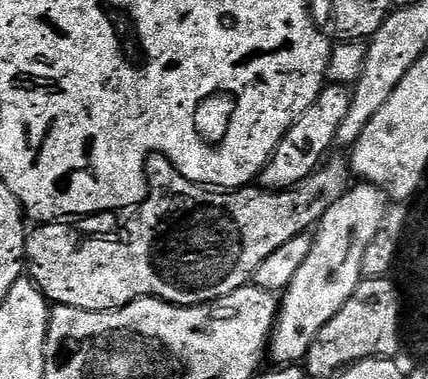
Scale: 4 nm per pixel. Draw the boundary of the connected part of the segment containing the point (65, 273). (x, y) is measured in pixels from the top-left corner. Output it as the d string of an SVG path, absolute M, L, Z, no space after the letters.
M154 153L148 156L144 166L144 172L148 178L148 195L144 198L138 210L129 214L132 216L121 225L120 232L117 235L112 231L106 232L105 235L100 231L92 231L87 235L86 232L79 231L76 227L71 227L73 224L68 221L57 221L37 226L29 234L28 244L26 245L27 274L32 282L40 288L41 293L44 294L44 298L48 300L49 304L73 307L83 311L116 311L119 307L130 305L135 299L161 299L163 303L173 303L179 307L193 307L210 301L218 301L238 289L249 286L255 280L258 273L258 265L262 265L262 261L266 261L266 257L270 257L270 253L275 253L278 249L282 249L282 245L286 245L286 241L291 241L294 237L311 232L319 224L321 217L326 213L326 209L330 209L330 205L334 205L334 201L338 201L338 197L342 197L347 193L354 179L353 172L345 160L343 163L340 159L334 159L325 162L320 170L314 172L305 183L300 183L297 187L291 187L289 191L266 191L259 185L249 185L239 189L209 189L202 187L200 184L182 177L182 173L178 173L175 165L162 153Z

